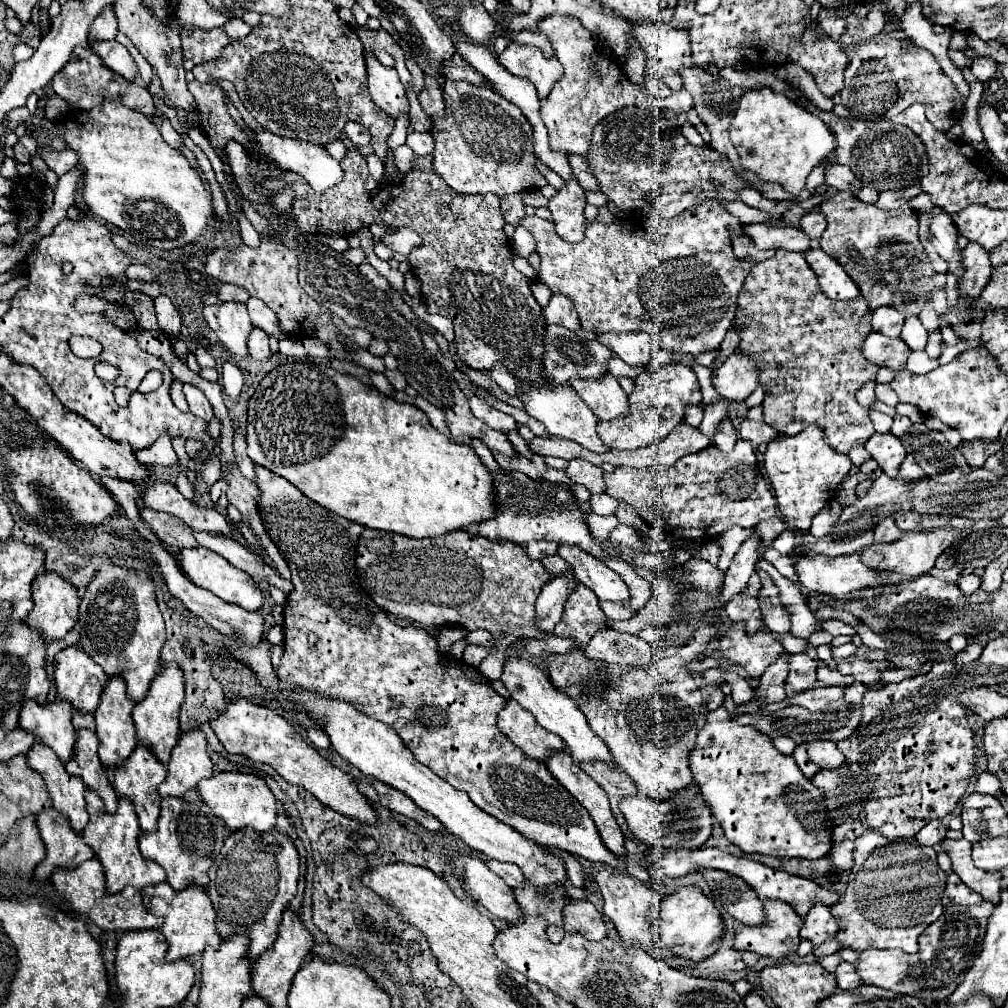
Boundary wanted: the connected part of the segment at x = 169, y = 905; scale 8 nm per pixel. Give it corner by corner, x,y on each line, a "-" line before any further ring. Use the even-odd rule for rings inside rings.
167,881
161,882
155,886
149,886
143,890
143,904
145,908
163,918
161,934
165,936
169,950
167,950
167,960
189,960
195,954
203,952
205,946
217,948
221,944
221,938
215,930
215,910
211,906
211,900
201,886
189,886
183,892
175,892

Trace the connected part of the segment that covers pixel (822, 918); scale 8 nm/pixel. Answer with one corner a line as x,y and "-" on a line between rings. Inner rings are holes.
813,904
809,914
803,918
803,928
801,928
801,938
807,938
813,942
813,946
819,946
823,940
835,936
839,930
837,920
829,912
829,906

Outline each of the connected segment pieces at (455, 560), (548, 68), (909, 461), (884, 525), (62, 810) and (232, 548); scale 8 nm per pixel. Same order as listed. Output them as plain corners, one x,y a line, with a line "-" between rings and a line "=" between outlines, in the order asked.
367,528
357,542
357,572
365,592
389,614
407,618
425,628
439,628
443,624
459,624
467,630
487,630
497,642
505,646
517,638
542,639
547,634
537,628
535,598
541,586
551,578
545,566
529,560
525,550
513,542
493,542
465,530
453,530
439,538
415,540
395,532
379,532
=
509,42
509,46
499,54
499,62
511,74
531,80
539,98
545,98
553,82
563,74
563,66
557,58
545,58
535,46
517,46
517,42
=
913,454
905,456
905,462
901,464
901,470
897,472
897,478
905,478
907,482
919,482
919,480
927,480
921,474
921,468
917,466
917,462
913,460
=
881,518
881,522
877,522
873,534
875,534
875,542
893,542
901,536
901,530
895,526
893,518
=
39,742
29,750
27,764
43,778
49,796
53,800
53,808
69,820
75,834
81,834
81,830
89,822
83,798
85,792
83,780
77,776
69,776
65,772
63,762
59,762
57,754
=
193,532
193,536
195,536
199,546
205,546
205,548
221,554
233,566
247,572
253,580
265,580
267,584
273,584
273,586
281,588
285,594
289,594
293,590
291,580
283,580
281,576
277,576
277,572
273,568
263,564
263,560
259,560
255,554
251,554
237,540
225,538
223,534
207,534
207,532

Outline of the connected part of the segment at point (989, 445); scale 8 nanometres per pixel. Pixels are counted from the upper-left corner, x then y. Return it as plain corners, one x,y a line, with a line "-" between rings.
973,440
973,442
963,442
959,446
961,454
967,458
969,466
983,466
985,458
995,454
999,448
1001,448
1001,440
995,440
995,442
983,442
983,440

